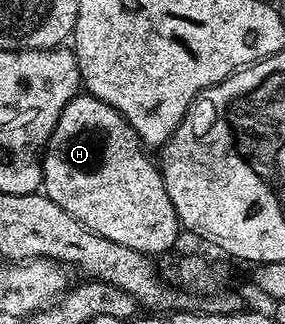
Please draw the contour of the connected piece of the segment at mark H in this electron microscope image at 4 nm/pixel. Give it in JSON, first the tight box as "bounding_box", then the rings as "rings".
{"bounding_box":[39,93,183,257],"rings":[[[78,93],[67,109],[59,113],[59,121],[39,160],[43,193],[55,201],[59,209],[71,213],[75,221],[99,233],[99,237],[107,237],[107,241],[115,241],[115,245],[127,245],[127,249],[135,249],[144,255],[158,257],[176,245],[177,238],[183,235],[183,228],[177,220],[175,207],[171,205],[171,197],[167,197],[158,164],[154,160],[152,163],[145,154],[146,148],[135,129],[131,129],[129,122],[114,107],[99,101],[94,95]]]}

